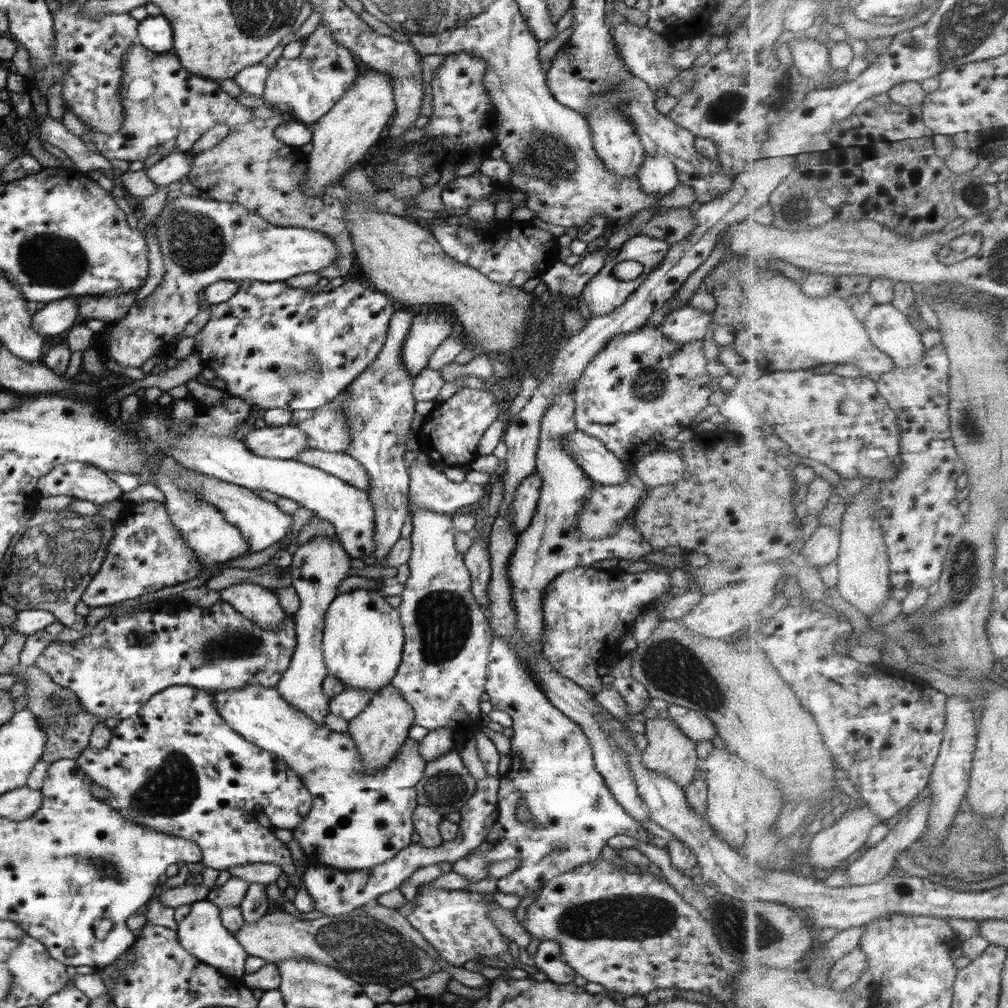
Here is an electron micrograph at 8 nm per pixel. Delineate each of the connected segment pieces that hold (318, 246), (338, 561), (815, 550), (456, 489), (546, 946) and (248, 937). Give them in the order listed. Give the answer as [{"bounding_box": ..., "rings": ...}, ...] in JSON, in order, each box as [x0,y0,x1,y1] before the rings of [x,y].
[{"bounding_box":[94,194,338,366],"rings":[[[182,194],[174,200],[162,201],[162,212],[152,225],[158,231],[158,243],[164,255],[166,275],[158,288],[144,300],[134,304],[120,322],[112,323],[112,332],[99,346],[94,342],[98,356],[114,358],[123,366],[141,366],[156,353],[171,356],[172,348],[184,338],[181,336],[186,325],[204,308],[203,292],[206,287],[222,280],[240,282],[242,280],[258,280],[259,282],[285,282],[294,276],[307,273],[320,273],[320,270],[331,266],[338,256],[336,243],[316,229],[276,226],[232,202],[219,202],[202,196],[186,196]]]},{"bounding_box":[274,536,352,726],"rings":[[[316,536],[299,545],[288,567],[292,576],[291,585],[295,588],[300,601],[299,610],[293,614],[297,644],[289,668],[274,688],[290,706],[298,708],[302,714],[312,718],[318,726],[325,724],[330,702],[330,698],[324,695],[322,689],[322,684],[328,677],[321,648],[324,618],[330,603],[338,594],[340,581],[350,576],[351,559],[352,557],[342,548],[339,540]]]},{"bounding_box":[801,526,842,566],"rings":[[[820,526],[812,538],[803,544],[801,552],[808,563],[818,566],[828,566],[840,558],[842,552],[842,529],[838,526]]]},{"bounding_box":[408,460,487,515],"rings":[[[414,460],[410,464],[409,475],[409,492],[408,495],[408,510],[412,511],[412,506],[416,508],[428,508],[432,512],[438,514],[454,515],[460,508],[470,506],[470,504],[483,504],[487,499],[486,490],[484,485],[476,484],[468,481],[461,483],[449,480],[446,475],[434,469],[432,464],[422,464]]]},{"bounding_box":[534,940,576,984],"rings":[[[541,940],[534,954],[534,964],[537,972],[544,972],[548,976],[548,981],[556,984],[570,984],[576,977],[576,971],[562,959],[560,944],[554,940]]]},{"bounding_box":[234,910,434,989],"rings":[[[284,910],[264,913],[258,921],[245,922],[234,938],[250,956],[277,963],[288,959],[312,959],[336,969],[362,984],[373,982],[396,989],[432,974],[434,958],[406,939],[390,925],[368,916],[324,915],[313,920],[298,919]]]}]

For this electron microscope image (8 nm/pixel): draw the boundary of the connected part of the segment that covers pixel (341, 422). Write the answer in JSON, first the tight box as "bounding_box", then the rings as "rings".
{"bounding_box":[295,392,350,453],"rings":[[[344,392],[328,405],[315,410],[312,418],[295,423],[300,430],[304,430],[304,434],[314,438],[317,449],[332,453],[346,453],[350,434],[346,428],[346,417],[341,406],[348,397],[350,396]]]}

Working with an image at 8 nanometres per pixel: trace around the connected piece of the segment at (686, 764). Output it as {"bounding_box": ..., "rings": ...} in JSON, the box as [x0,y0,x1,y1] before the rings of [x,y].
{"bounding_box":[641,714,699,788],"rings":[[[662,714],[654,719],[646,718],[644,736],[647,738],[645,751],[641,752],[641,764],[648,770],[654,770],[658,774],[666,774],[670,780],[674,780],[678,786],[685,788],[695,780],[699,759],[697,758],[697,742],[690,740],[674,720]]]}

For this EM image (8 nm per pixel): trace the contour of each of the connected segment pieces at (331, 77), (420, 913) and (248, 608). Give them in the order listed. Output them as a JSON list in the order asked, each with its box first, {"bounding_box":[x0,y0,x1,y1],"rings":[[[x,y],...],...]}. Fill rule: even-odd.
[{"bounding_box":[262,24,364,126],"rings":[[[319,24],[302,42],[302,53],[298,57],[280,57],[269,70],[262,98],[272,104],[285,102],[295,119],[312,126],[342,98],[342,94],[356,82],[364,67],[348,47],[338,45],[332,31],[324,25]]]},{"bounding_box":[406,888,510,967],"rings":[[[418,888],[418,894],[412,902],[415,903],[415,909],[406,918],[446,962],[454,966],[462,967],[468,960],[476,958],[497,962],[499,953],[510,950],[509,938],[492,924],[490,916],[486,914],[488,902],[478,892]]]},{"bounding_box":[220,583,285,629],"rings":[[[256,583],[232,584],[220,591],[223,601],[228,602],[239,614],[256,622],[262,629],[279,628],[285,620],[278,596]]]}]

